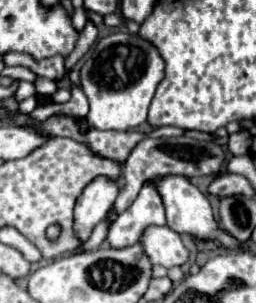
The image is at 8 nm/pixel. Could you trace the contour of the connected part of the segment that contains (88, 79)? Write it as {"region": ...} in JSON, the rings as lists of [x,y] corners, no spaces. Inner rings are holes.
{"region":[[[114,33],[100,39],[80,69],[80,85],[88,97],[90,111],[86,115],[92,129],[102,131],[128,131],[146,121],[148,103],[164,77],[164,61],[152,43],[140,35]]]}

